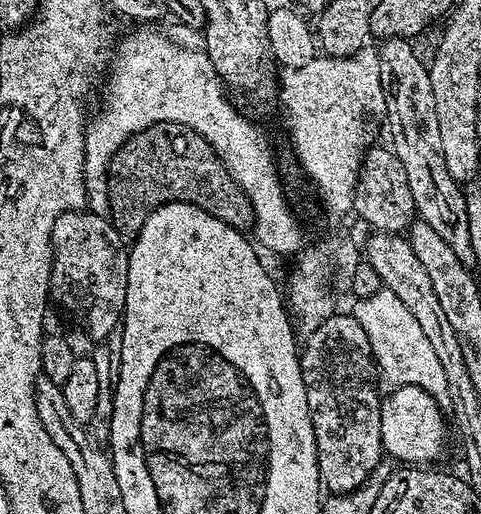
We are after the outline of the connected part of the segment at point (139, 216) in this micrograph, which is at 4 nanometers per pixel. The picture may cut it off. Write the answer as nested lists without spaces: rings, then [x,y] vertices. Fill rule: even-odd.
[[[167,123],[154,124],[124,141],[122,147],[111,159],[107,183],[111,197],[108,219],[126,241],[133,241],[137,238],[146,218],[156,208],[174,202],[199,206],[212,217],[216,217],[241,232],[254,226],[253,205],[250,204],[250,199],[242,192],[240,185],[236,185],[236,181],[230,176],[229,169],[222,163],[222,159],[214,151],[212,145],[197,132],[186,127],[170,126]]]

